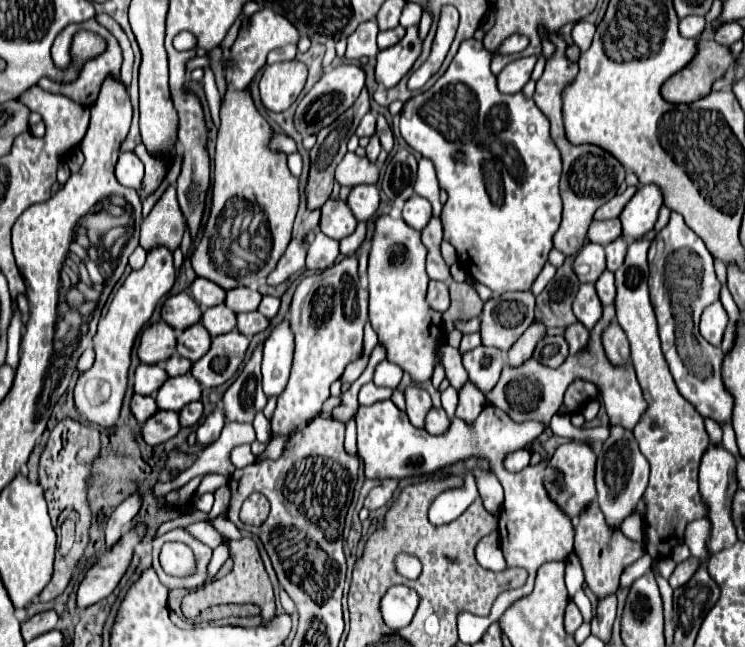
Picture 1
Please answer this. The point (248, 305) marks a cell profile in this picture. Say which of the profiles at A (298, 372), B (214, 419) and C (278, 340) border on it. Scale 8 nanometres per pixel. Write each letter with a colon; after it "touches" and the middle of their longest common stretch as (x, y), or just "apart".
A: apart
B: apart
C: apart

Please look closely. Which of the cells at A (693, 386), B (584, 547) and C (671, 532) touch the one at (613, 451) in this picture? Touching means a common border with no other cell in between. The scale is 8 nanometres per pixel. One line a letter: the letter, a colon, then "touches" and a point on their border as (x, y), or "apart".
A: apart
B: touches (603, 516)
C: touches (646, 459)

